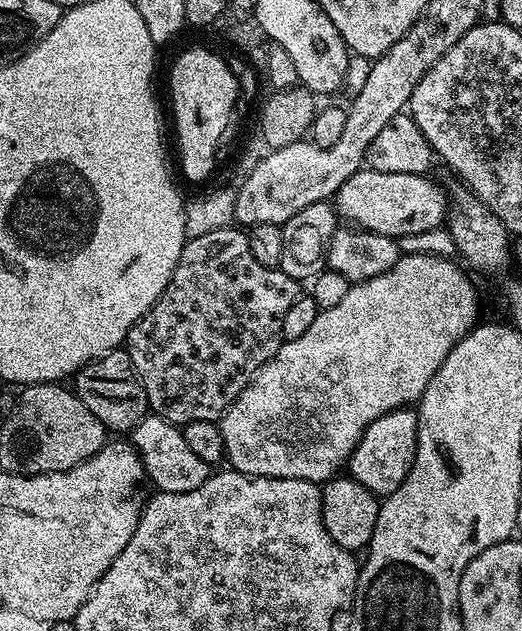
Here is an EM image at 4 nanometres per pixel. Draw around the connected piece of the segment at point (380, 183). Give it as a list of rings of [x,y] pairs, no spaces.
[[[365,166],[342,186],[334,197],[334,207],[345,221],[374,234],[399,238],[422,234],[445,223],[450,207],[449,197],[427,175],[386,174]]]

